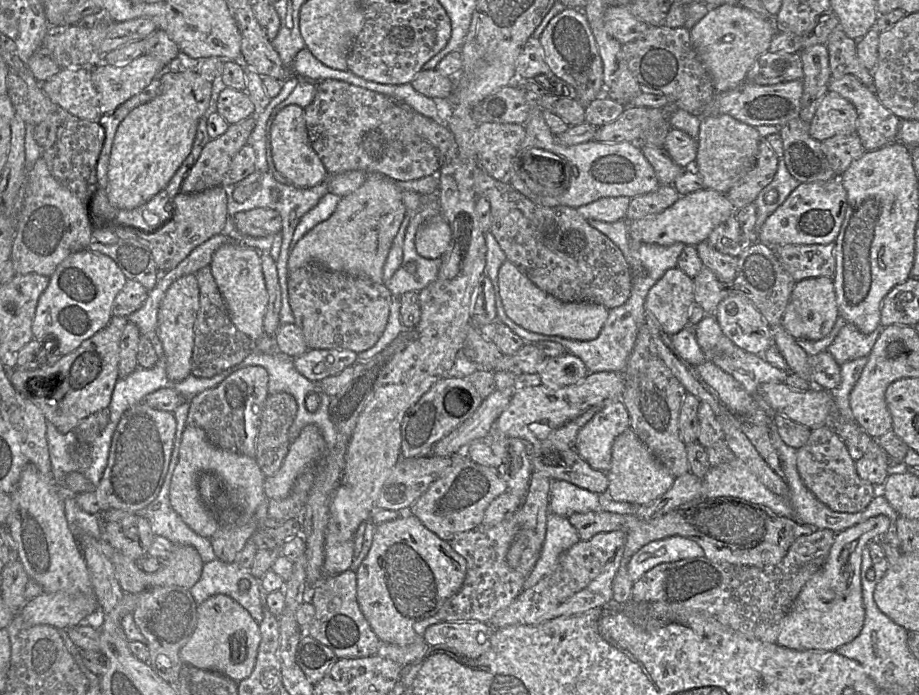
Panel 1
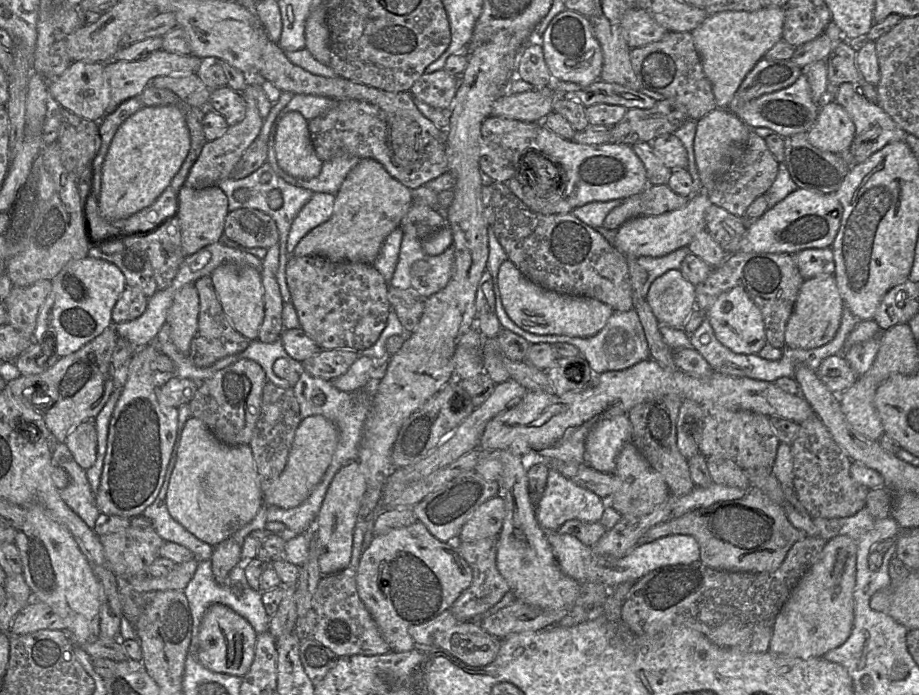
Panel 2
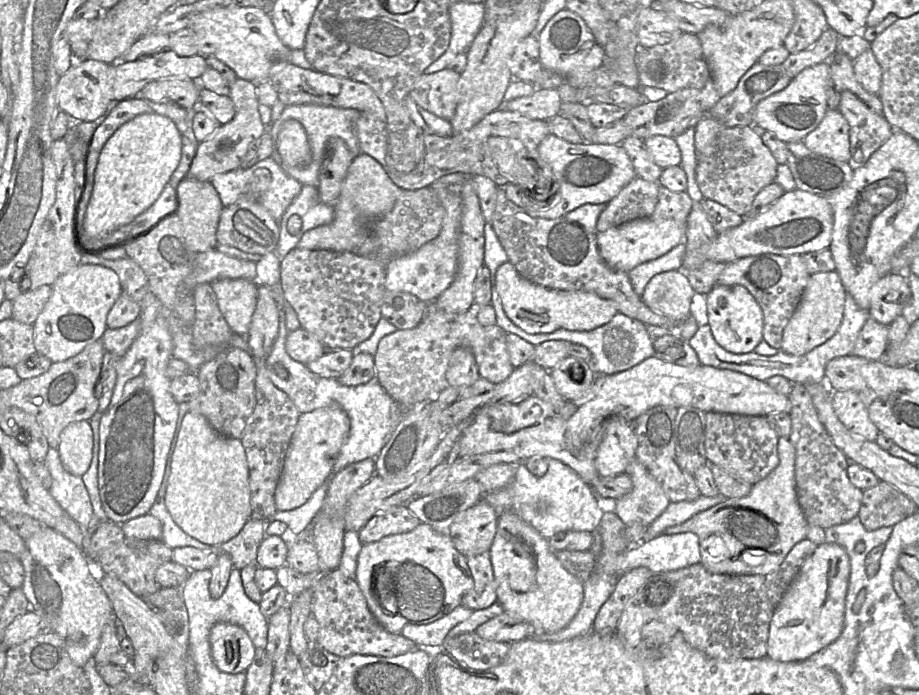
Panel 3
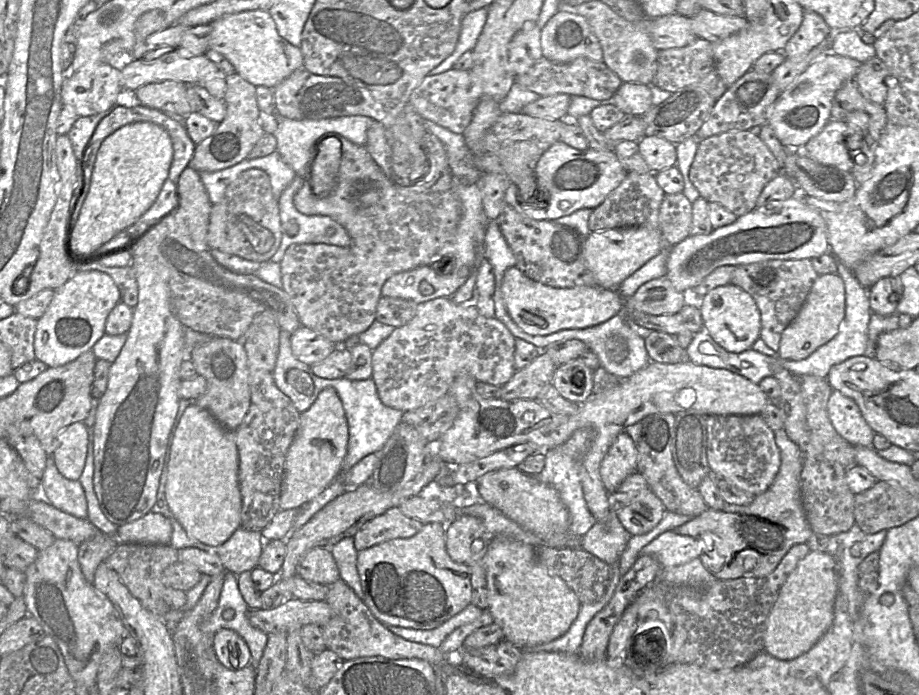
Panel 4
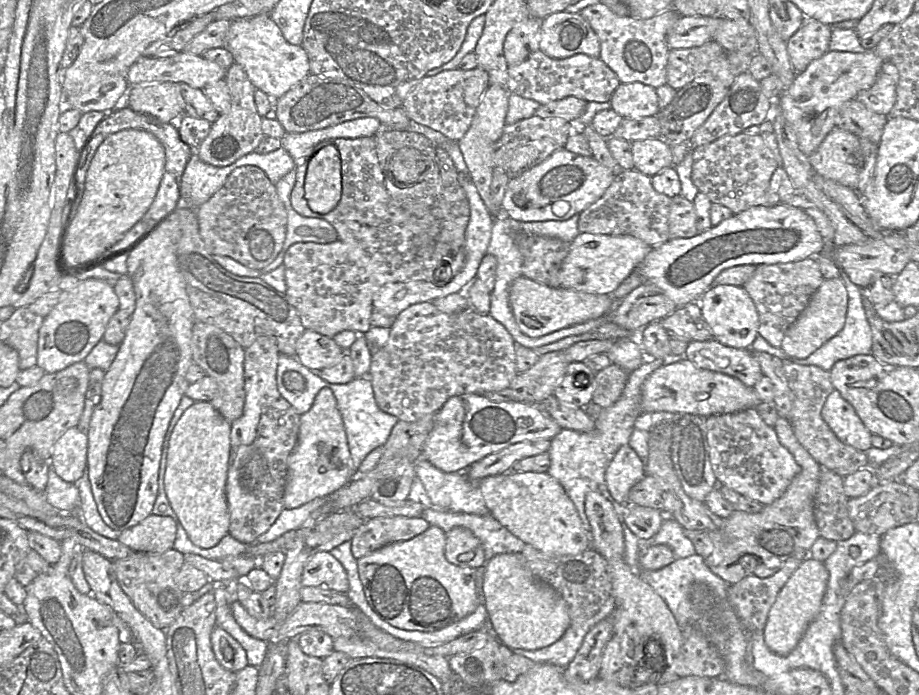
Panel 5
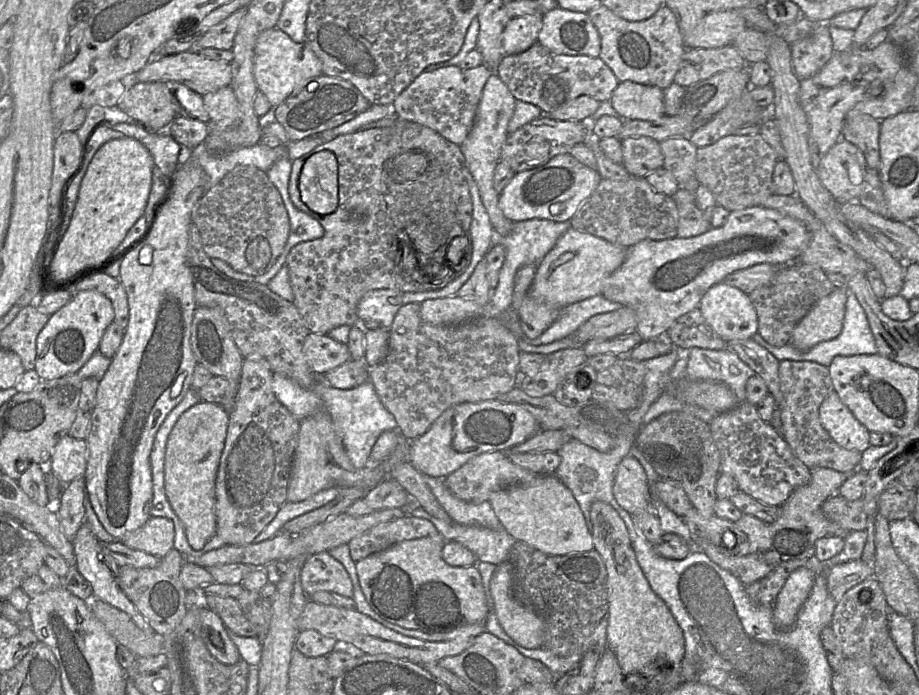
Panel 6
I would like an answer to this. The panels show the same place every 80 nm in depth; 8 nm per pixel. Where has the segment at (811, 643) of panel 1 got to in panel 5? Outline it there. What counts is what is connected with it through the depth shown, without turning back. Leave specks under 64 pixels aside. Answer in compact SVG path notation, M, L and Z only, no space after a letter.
M807 556L790 575L770 609L764 628L764 640L771 651L786 655L796 647L820 609L828 578L829 573L824 563L810 556Z

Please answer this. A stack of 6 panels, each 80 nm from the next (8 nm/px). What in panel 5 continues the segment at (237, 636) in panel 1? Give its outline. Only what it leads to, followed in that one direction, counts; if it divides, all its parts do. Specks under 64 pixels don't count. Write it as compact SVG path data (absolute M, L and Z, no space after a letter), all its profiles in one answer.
M215 626L210 639L212 651L222 667L237 672L248 665L244 648L223 628Z

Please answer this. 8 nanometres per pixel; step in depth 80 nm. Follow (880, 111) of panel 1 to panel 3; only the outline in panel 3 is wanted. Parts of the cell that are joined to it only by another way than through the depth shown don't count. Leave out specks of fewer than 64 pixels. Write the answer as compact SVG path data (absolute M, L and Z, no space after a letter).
M849 90L840 94L838 110L843 114L849 124L850 136L850 164L853 168L864 165L871 155L880 148L894 133L895 129L889 124L883 114L876 113L861 99Z

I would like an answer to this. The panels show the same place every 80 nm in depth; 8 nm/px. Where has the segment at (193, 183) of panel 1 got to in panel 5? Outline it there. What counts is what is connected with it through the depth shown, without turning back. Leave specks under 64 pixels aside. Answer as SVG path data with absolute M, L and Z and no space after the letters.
M234 62L227 70L224 80L231 96L231 109L227 114L220 115L211 124L208 136L197 149L193 149L203 162L216 167L228 166L242 156L255 151L264 136L262 117L259 115L254 101L256 88L244 69Z

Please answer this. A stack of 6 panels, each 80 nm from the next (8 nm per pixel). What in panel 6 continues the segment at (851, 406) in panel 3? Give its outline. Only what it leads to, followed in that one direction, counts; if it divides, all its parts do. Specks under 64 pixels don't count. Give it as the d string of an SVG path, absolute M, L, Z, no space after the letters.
M835 391L821 403L819 419L831 438L841 447L863 452L870 446L870 431L842 403Z

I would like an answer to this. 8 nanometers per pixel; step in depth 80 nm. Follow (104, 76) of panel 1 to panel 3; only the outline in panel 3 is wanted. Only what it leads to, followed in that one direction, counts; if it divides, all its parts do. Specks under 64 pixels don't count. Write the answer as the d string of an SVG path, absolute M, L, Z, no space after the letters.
M164 50L157 55L146 57L134 61L120 60L113 65L113 99L122 101L133 98L150 82L168 78L188 78L198 81L202 74L208 68L207 61L204 57L195 55L181 57L173 50Z

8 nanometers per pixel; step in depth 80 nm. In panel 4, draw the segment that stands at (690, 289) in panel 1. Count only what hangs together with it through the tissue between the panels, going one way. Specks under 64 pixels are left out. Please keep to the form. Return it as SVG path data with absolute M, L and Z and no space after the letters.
M668 277L651 279L641 285L630 297L625 298L623 310L638 310L652 315L675 314L686 304L685 291L678 291Z

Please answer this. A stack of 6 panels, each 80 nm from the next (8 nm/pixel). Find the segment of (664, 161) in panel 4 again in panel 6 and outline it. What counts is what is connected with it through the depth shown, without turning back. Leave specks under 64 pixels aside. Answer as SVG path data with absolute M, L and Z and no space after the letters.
M630 137L621 140L623 151L622 165L635 177L646 177L662 168L664 163L660 142L649 137Z

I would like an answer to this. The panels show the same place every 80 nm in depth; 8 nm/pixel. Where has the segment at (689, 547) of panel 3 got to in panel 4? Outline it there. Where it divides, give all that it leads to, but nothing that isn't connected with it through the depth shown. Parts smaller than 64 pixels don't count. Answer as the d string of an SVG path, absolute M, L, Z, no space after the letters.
M668 530L644 546L639 556L642 555L653 557L661 568L669 568L700 557L700 547L693 537Z

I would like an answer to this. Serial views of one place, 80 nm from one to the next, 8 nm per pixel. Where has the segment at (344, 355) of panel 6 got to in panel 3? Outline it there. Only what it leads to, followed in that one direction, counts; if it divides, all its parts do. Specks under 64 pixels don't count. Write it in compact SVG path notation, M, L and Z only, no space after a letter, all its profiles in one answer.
M303 328L288 333L285 348L293 360L305 365L318 359L327 351L313 334Z

